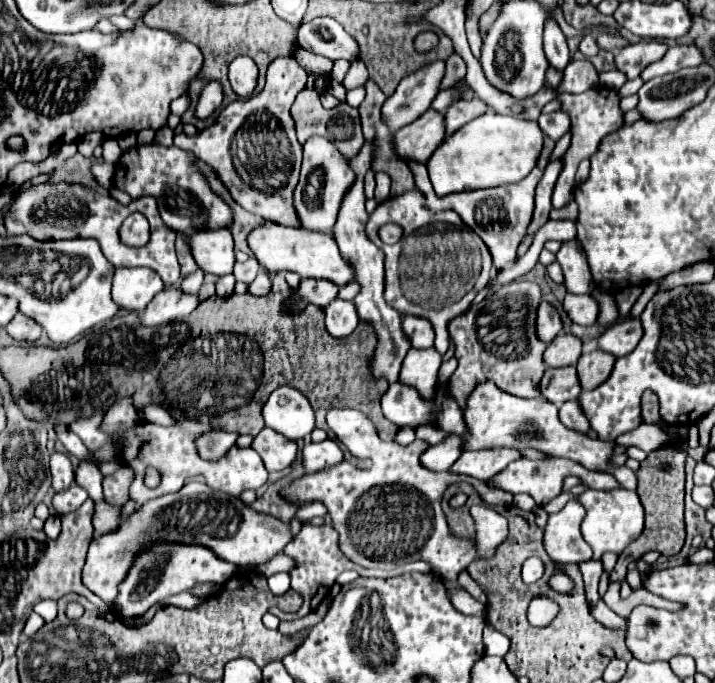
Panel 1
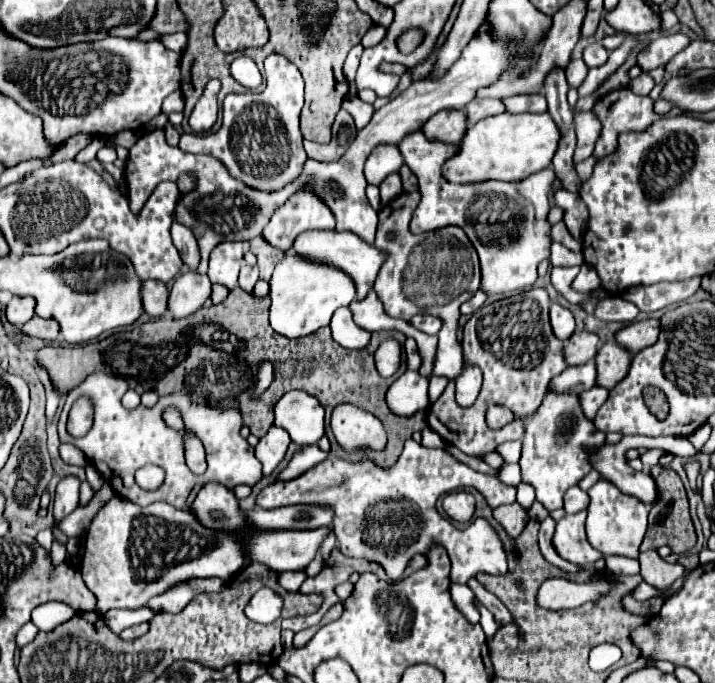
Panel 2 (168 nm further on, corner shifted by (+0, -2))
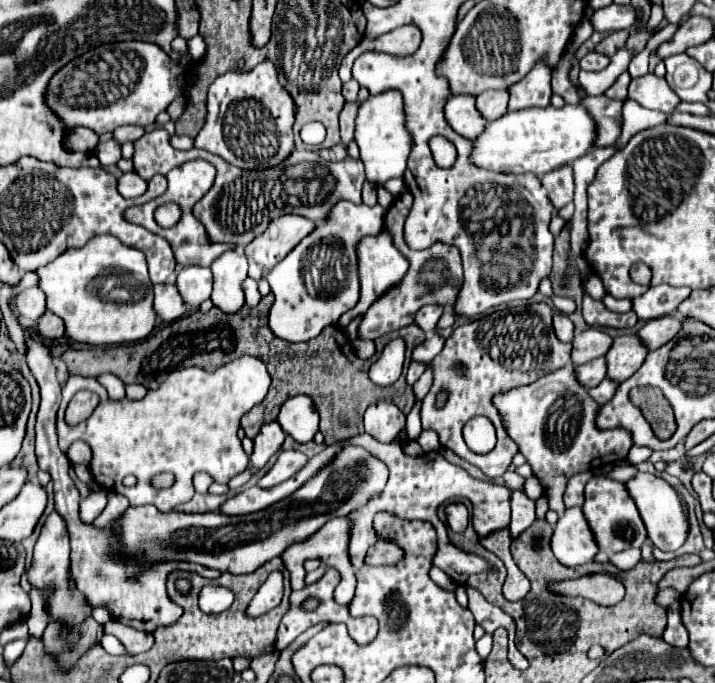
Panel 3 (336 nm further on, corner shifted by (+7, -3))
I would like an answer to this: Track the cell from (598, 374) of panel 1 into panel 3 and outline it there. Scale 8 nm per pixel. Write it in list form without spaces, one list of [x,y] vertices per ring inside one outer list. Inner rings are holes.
[[[635,333],[615,337],[613,347],[605,355],[607,357],[607,377],[619,383],[629,379],[643,365],[647,353],[649,349]]]

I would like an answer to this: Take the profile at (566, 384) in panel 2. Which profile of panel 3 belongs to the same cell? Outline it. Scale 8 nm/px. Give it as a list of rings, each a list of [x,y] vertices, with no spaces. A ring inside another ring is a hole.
[[[605,357],[589,361],[585,365],[577,367],[577,379],[581,381],[581,385],[585,385],[587,389],[597,387],[603,379],[605,379]]]

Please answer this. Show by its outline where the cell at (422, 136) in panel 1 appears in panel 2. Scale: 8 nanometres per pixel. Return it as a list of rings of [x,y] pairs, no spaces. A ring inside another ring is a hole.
[[[442,110],[422,126],[422,132],[432,142],[460,144],[466,132],[466,116],[456,110]]]

